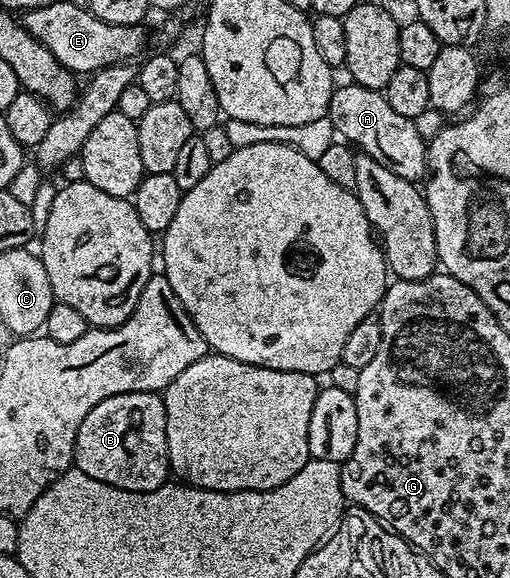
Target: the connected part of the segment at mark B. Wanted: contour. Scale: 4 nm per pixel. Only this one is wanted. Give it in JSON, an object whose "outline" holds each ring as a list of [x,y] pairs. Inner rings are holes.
{"outline":[[[158,392],[122,393],[97,403],[77,431],[73,465],[101,483],[134,493],[168,484],[167,412],[162,396]]]}

